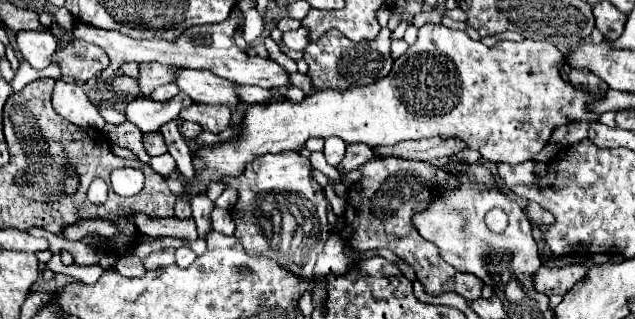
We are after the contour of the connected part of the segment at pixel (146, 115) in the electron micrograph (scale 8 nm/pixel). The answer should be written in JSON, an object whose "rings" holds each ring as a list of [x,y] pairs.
{"rings":[[[184,92],[174,96],[174,100],[166,100],[166,102],[156,102],[152,98],[138,98],[138,100],[128,102],[124,116],[142,134],[144,132],[158,132],[162,124],[178,118],[180,110],[190,104],[192,104],[192,100]]]}

